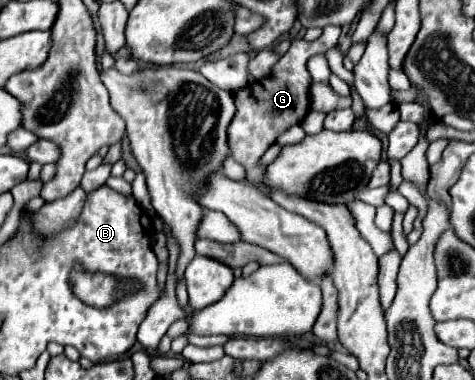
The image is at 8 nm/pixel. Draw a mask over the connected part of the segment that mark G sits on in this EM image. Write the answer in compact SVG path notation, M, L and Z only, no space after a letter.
M327 26L315 42L293 40L287 54L273 66L271 78L263 78L261 82L249 84L233 94L237 112L229 124L229 148L231 148L231 156L247 168L247 180L259 184L263 182L261 180L263 170L259 166L259 158L285 128L289 128L291 124L299 124L305 118L309 110L309 98L307 98L309 74L305 62L309 56L327 52L329 48L337 46L339 34L341 34L339 26Z

